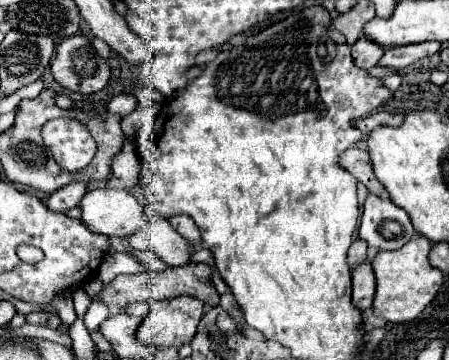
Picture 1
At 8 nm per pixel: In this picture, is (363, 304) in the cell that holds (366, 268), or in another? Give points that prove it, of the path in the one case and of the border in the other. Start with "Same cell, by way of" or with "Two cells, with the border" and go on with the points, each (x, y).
Same cell, by way of (356, 302)

